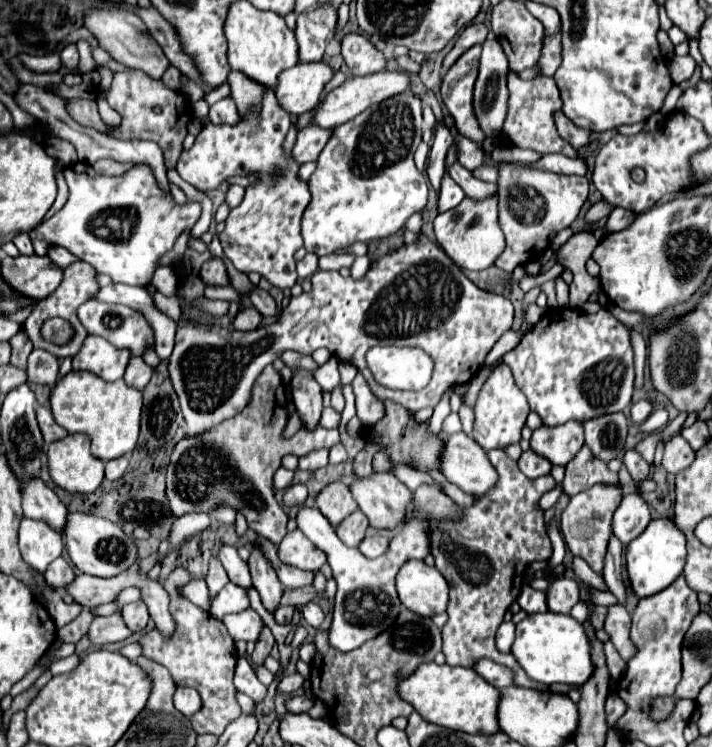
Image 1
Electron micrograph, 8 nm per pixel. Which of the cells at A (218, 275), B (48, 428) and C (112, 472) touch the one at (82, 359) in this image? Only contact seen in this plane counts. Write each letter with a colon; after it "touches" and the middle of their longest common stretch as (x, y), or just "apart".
A: apart
B: apart
C: apart

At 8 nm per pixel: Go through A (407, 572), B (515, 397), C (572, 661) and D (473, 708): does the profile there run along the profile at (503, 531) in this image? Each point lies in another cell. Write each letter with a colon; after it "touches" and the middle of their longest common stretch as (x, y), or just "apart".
A: touches (448, 585)
B: touches (495, 448)
C: touches (524, 669)
D: touches (458, 665)

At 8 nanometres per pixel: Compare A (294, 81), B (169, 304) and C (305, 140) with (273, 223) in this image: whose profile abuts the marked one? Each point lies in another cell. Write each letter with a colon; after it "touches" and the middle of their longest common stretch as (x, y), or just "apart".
A: touches (280, 105)
B: apart
C: touches (295, 161)

